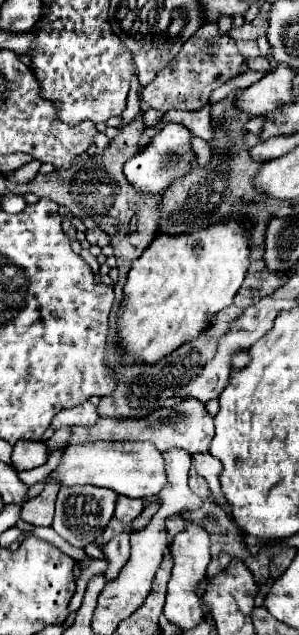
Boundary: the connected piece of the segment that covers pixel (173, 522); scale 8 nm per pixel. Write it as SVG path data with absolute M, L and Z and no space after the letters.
M171 515L171 517L167 517L167 521L165 521L165 529L167 529L169 537L175 537L183 527L185 527L185 519L183 519L181 515Z

